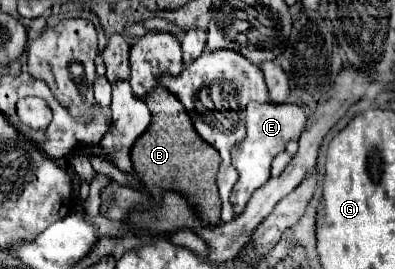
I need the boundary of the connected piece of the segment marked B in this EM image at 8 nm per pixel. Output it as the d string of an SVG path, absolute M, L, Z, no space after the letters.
M157 84L157 88L147 94L145 102L151 110L151 126L133 146L131 160L135 174L139 176L147 192L155 198L155 202L161 202L165 192L179 192L195 208L197 218L205 226L219 224L221 198L217 188L217 172L221 166L221 156L213 146L199 138L185 114L185 108L163 86Z

